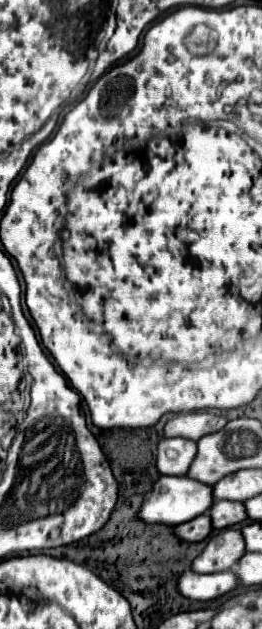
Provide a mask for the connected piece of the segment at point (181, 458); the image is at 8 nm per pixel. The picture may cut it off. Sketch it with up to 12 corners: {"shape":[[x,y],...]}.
{"shape":[[161,439],[157,469],[161,475],[185,475],[197,443]]}

